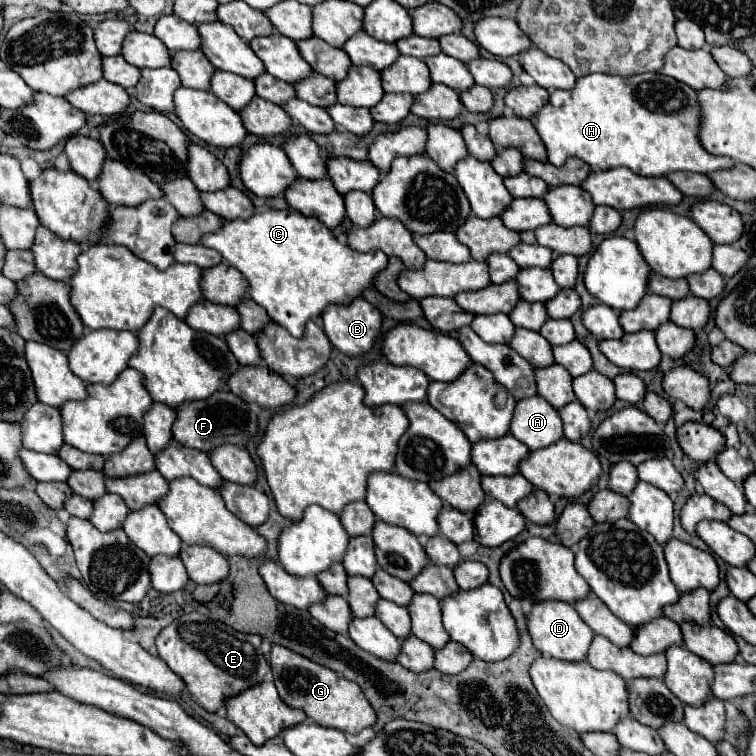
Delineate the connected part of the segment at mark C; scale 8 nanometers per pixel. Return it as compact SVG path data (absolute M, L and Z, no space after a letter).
M271 210L265 214L255 214L247 220L225 222L225 226L215 234L203 236L201 244L217 250L227 262L231 262L231 266L235 266L249 280L249 296L267 310L273 322L287 328L287 332L291 332L295 338L301 338L305 334L305 324L311 318L319 318L329 304L349 306L353 300L361 298L365 290L375 288L375 276L389 264L387 254L381 250L367 254L355 252L337 242L323 222L291 210Z

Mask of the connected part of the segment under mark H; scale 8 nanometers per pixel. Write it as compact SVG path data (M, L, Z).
M587 74L577 80L573 90L553 90L549 102L535 116L535 128L547 146L549 162L563 166L567 158L579 158L593 170L611 170L625 166L639 176L667 176L677 170L699 174L713 174L715 170L729 170L735 166L731 158L719 158L703 150L699 142L699 102L697 92L665 74L639 76L611 76Z

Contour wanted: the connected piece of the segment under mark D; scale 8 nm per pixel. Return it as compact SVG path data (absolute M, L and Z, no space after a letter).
M557 600L535 604L533 612L527 616L527 626L535 648L543 656L551 656L567 662L583 662L595 638L595 634L591 634L591 628L579 618L579 614L575 614L575 608L567 602L557 602Z

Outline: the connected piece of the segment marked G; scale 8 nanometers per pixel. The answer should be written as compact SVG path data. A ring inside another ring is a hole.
M279 644L271 648L269 666L273 670L273 682L283 702L293 708L301 708L307 714L307 718L311 718L315 724L321 724L325 728L337 728L341 732L359 734L363 728L375 722L375 712L363 696L361 688L355 682L335 674L333 670L315 664L309 658L303 658L301 654L295 654L293 650L287 650Z

